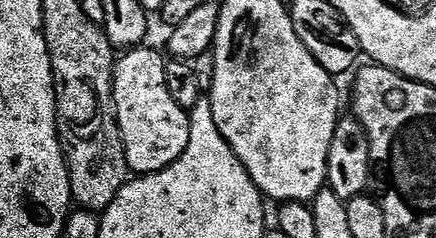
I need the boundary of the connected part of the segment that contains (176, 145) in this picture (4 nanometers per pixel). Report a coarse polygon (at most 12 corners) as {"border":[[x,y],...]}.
{"border":[[150,45],[119,54],[114,109],[126,166],[163,171],[190,140]]}

